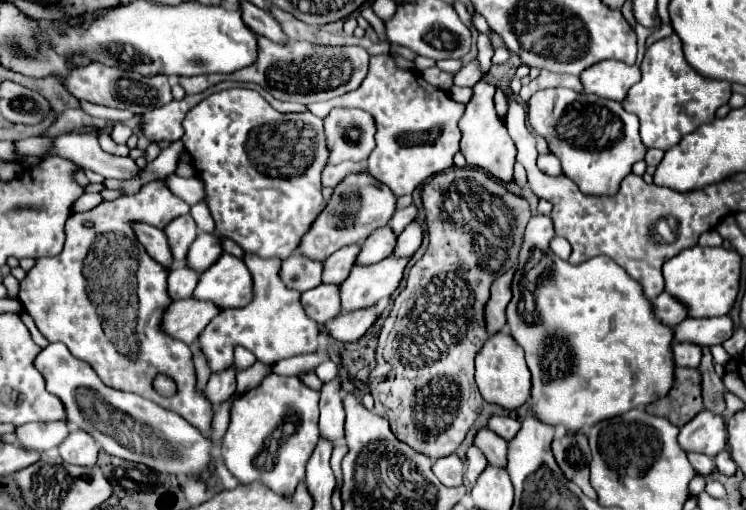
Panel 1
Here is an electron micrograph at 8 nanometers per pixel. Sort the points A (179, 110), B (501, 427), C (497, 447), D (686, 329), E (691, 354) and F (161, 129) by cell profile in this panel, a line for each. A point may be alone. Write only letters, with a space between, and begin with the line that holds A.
A F
B
C
D
E

